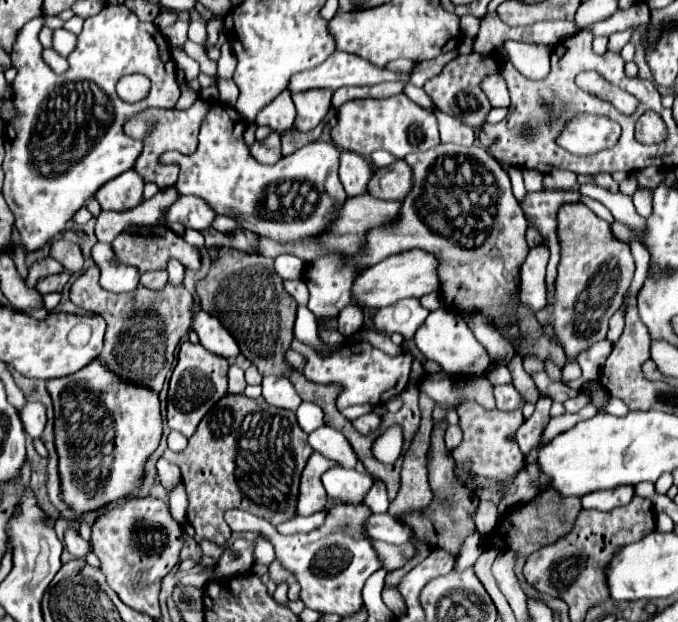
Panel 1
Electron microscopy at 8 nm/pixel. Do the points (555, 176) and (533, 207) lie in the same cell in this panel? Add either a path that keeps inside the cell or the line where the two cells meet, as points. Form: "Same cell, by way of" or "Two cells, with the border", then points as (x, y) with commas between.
Two cells, with the border (543, 190), (568, 191), (568, 189), (575, 189), (578, 187)

